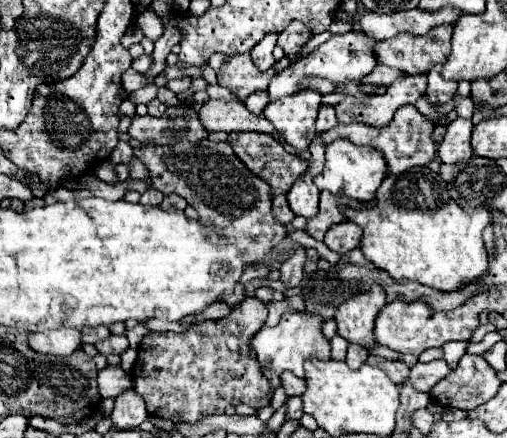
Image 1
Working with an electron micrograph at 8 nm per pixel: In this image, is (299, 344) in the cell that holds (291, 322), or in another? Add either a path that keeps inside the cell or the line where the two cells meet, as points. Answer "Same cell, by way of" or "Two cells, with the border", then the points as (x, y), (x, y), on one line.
Same cell, by way of (294, 334)

